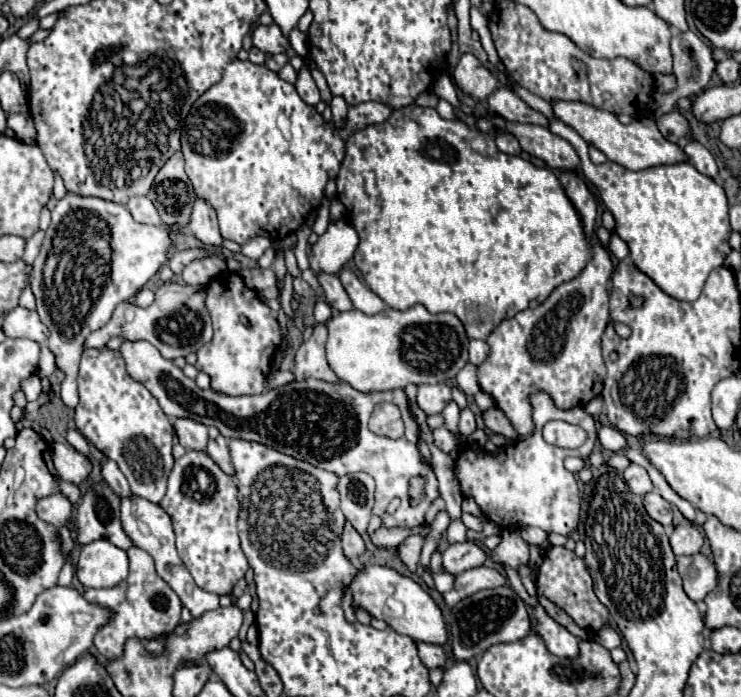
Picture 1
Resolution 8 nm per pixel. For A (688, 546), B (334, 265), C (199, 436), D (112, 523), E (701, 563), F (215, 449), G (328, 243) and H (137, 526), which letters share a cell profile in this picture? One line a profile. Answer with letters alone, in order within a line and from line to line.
A
B G
C
D
E
F
H

